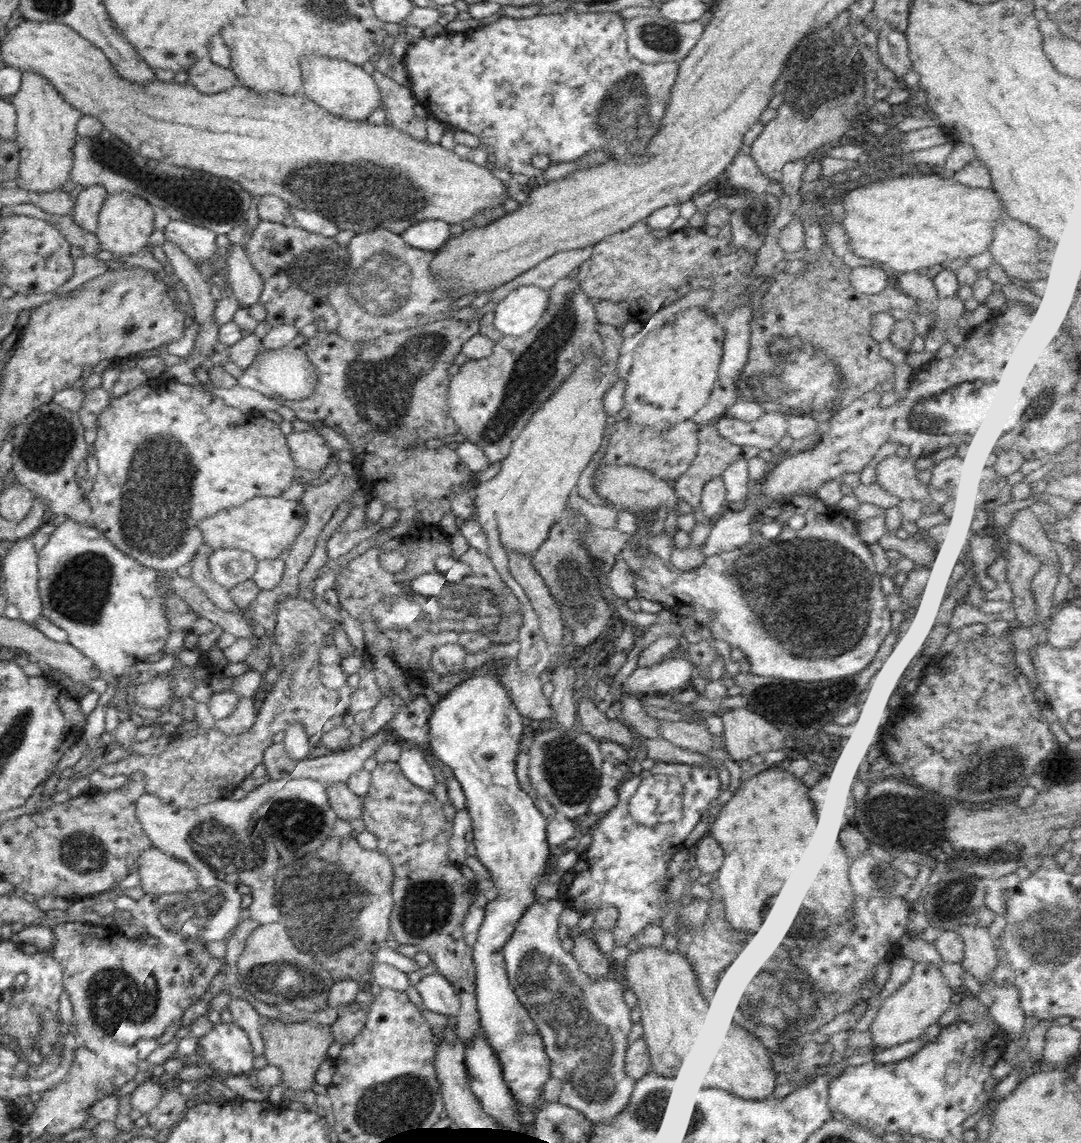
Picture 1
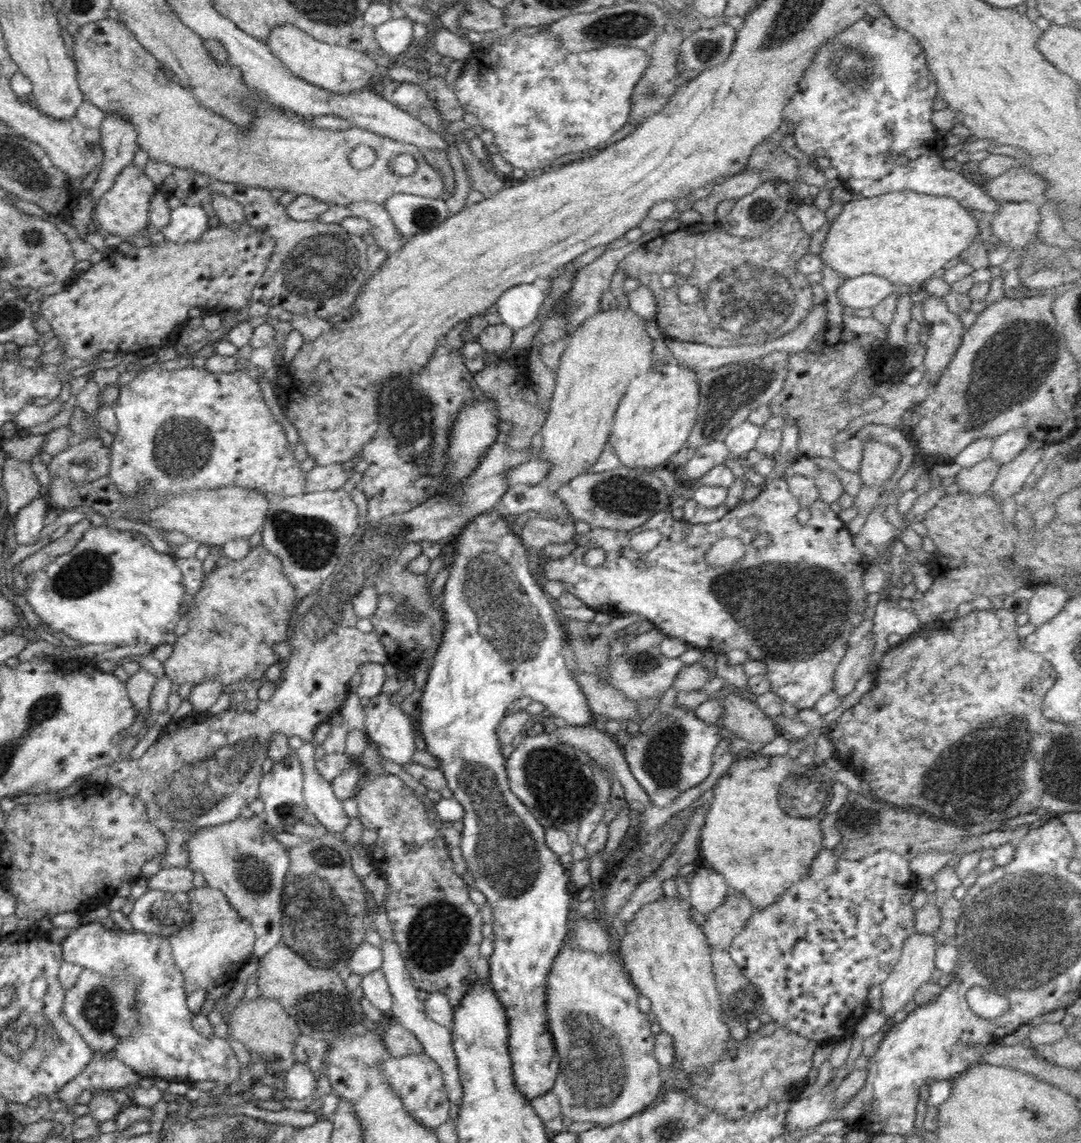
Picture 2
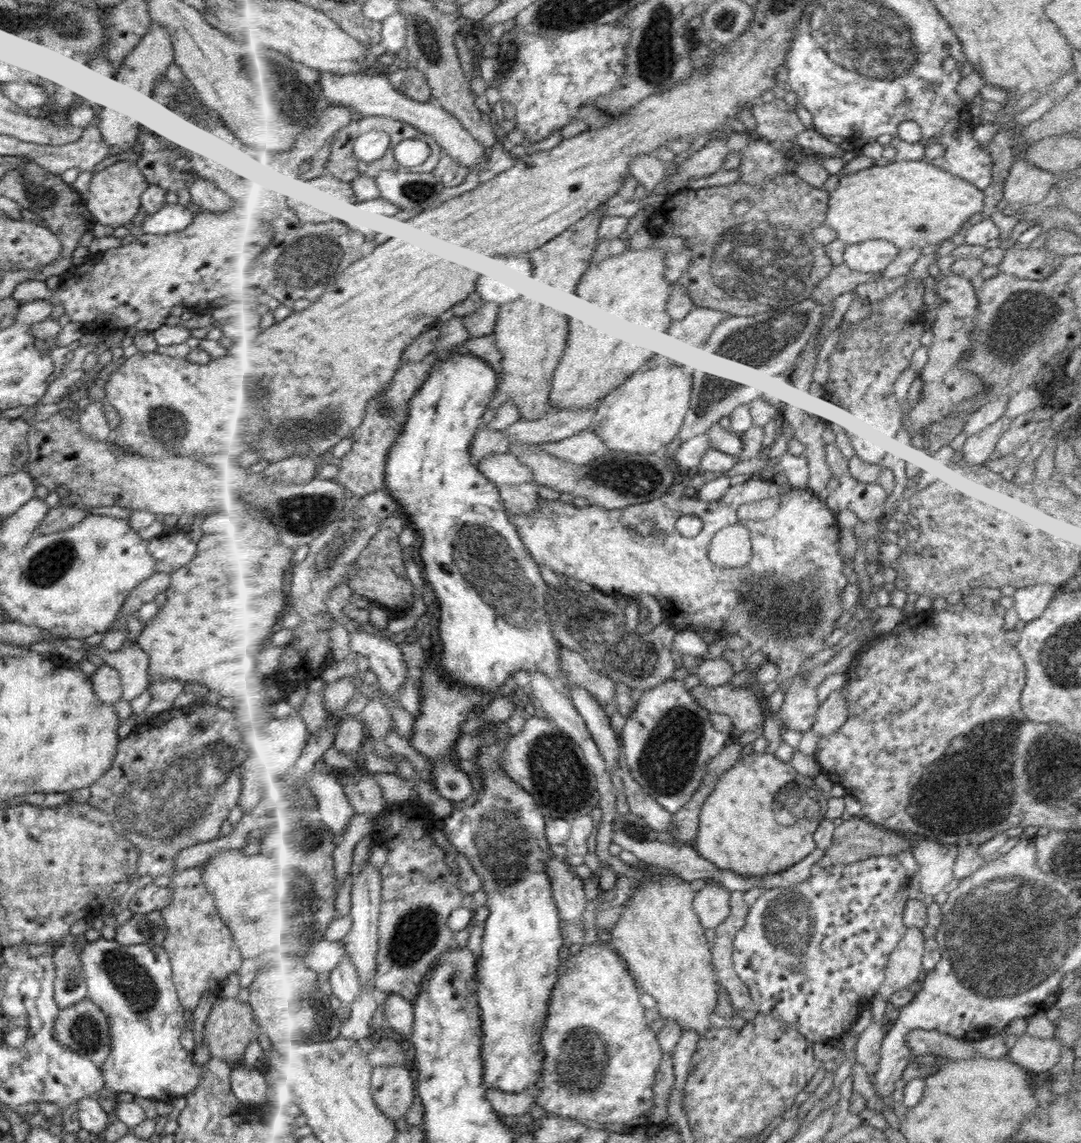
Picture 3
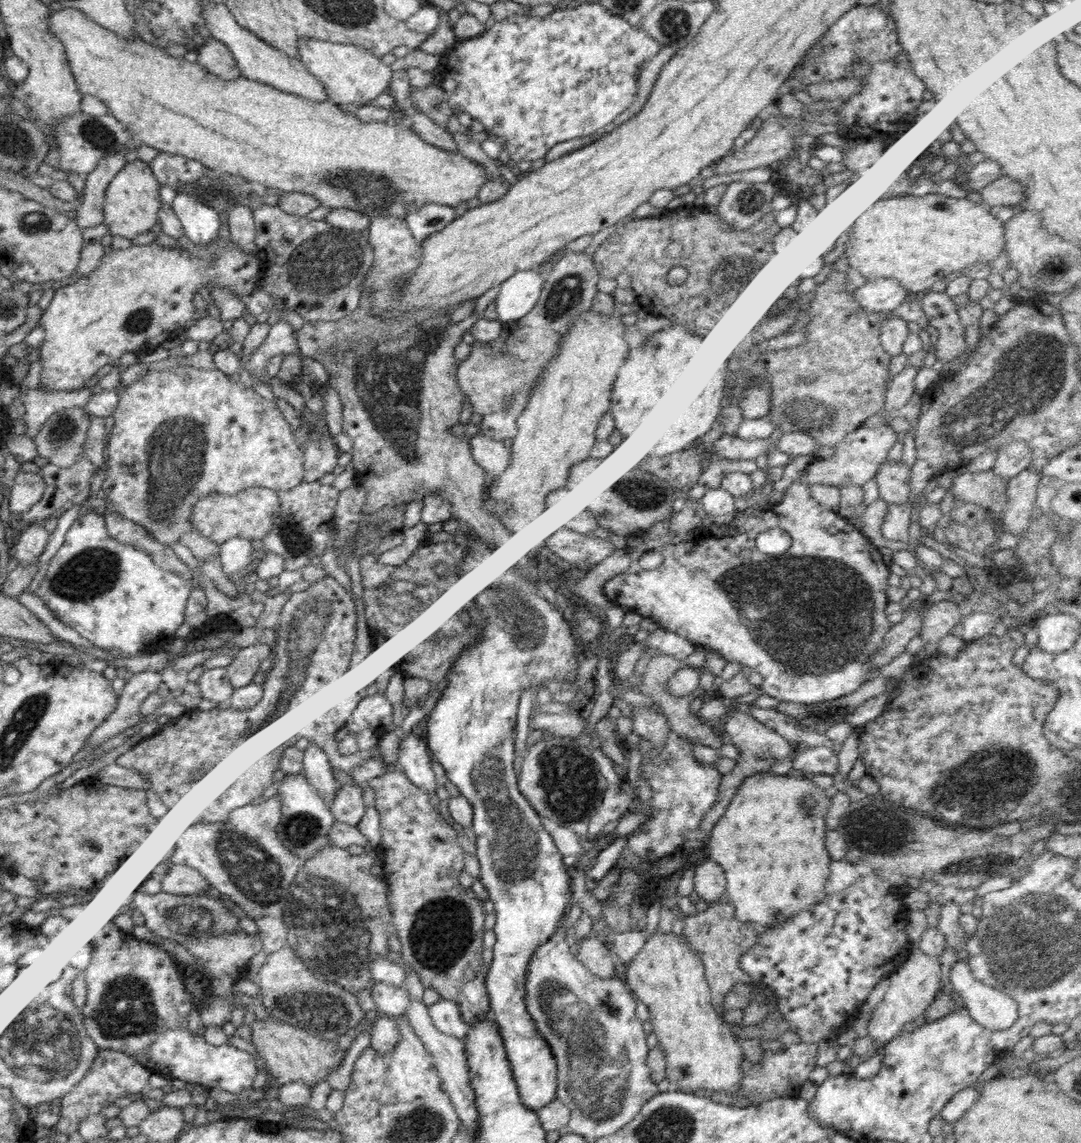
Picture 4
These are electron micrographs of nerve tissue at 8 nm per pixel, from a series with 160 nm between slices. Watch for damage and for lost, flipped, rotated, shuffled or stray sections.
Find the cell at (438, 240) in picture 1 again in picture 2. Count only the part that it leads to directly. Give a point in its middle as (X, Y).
(412, 215)

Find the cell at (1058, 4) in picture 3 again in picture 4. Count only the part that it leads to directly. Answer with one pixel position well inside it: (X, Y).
(1079, 65)

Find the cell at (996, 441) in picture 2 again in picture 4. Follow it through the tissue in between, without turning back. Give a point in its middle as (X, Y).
(1013, 458)

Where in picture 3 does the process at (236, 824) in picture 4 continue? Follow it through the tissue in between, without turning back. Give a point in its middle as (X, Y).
(244, 893)

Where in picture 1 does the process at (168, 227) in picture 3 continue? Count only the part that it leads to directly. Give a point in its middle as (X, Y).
(200, 244)

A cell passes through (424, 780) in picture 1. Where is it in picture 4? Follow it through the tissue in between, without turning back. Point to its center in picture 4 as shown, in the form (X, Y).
(414, 760)

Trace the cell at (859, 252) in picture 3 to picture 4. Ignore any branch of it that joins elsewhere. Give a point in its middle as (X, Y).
(882, 296)

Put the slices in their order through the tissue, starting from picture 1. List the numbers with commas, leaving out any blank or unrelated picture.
1, 4, 2, 3

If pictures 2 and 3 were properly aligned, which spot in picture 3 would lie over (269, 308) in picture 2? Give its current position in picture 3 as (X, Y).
(254, 299)

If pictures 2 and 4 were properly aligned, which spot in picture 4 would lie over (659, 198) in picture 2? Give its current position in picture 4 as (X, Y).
(647, 179)

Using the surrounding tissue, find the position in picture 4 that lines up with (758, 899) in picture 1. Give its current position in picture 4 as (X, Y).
(766, 917)

